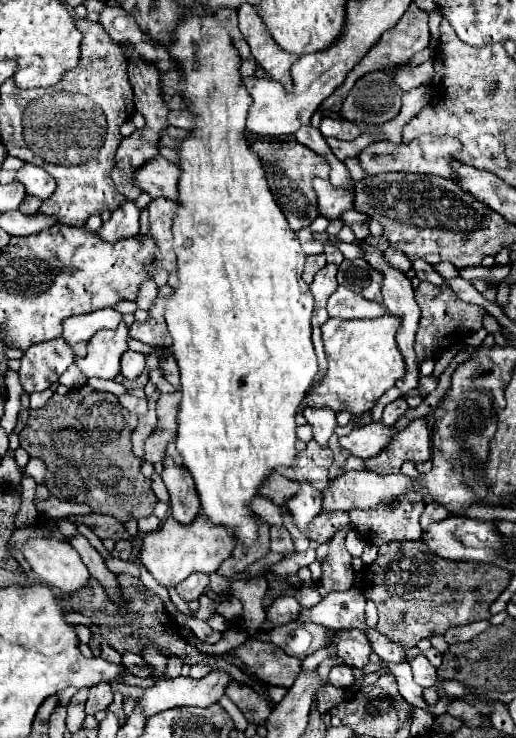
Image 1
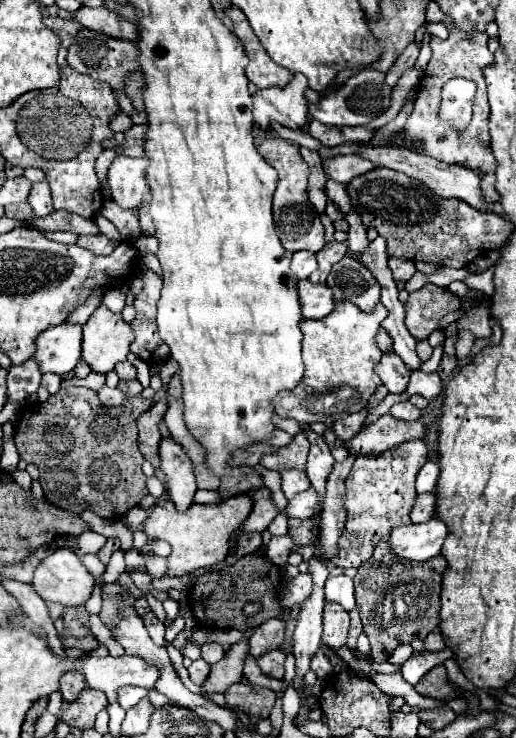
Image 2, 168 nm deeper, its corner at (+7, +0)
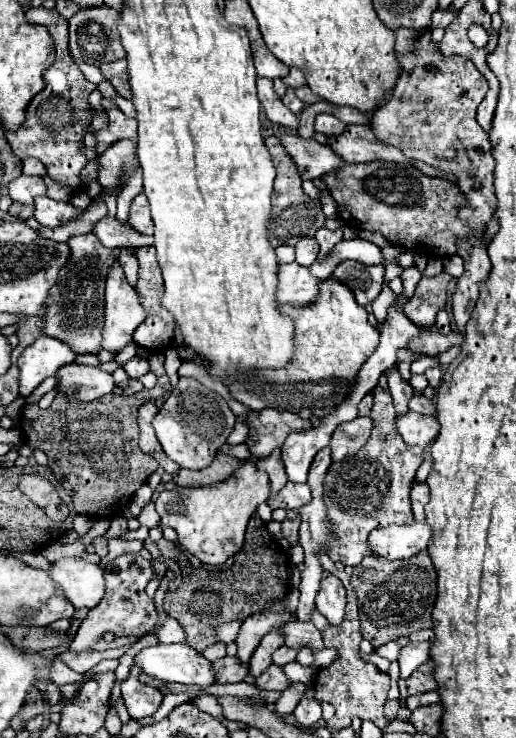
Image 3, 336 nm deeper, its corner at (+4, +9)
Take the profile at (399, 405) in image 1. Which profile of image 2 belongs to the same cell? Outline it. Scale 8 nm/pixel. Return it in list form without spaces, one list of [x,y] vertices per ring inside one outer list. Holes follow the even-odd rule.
[[[403,401],[403,403],[397,403],[391,407],[391,415],[395,419],[403,419],[403,421],[415,421],[423,415],[421,409],[417,409],[415,405],[411,405],[409,401]]]

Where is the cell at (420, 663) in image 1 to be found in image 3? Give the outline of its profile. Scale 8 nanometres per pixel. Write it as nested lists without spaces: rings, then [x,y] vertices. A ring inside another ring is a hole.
[[[410,642],[408,646],[402,648],[400,652],[400,676],[406,680],[420,664],[432,660],[430,654],[430,642]]]

